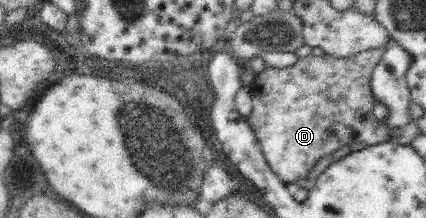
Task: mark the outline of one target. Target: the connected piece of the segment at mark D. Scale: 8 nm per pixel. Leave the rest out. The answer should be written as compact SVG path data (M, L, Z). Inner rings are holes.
M389 39L380 48L372 48L343 59L327 54L319 57L312 53L309 57L301 58L300 62L292 68L269 67L256 77L254 80L255 109L249 121L262 141L270 166L291 188L300 178L308 178L322 158L338 150L358 142L369 147L390 141L392 132L386 121L376 119L372 113L372 108L377 102L374 91L371 89L371 77L374 76L374 70L383 60L388 48L394 43L393 39Z

